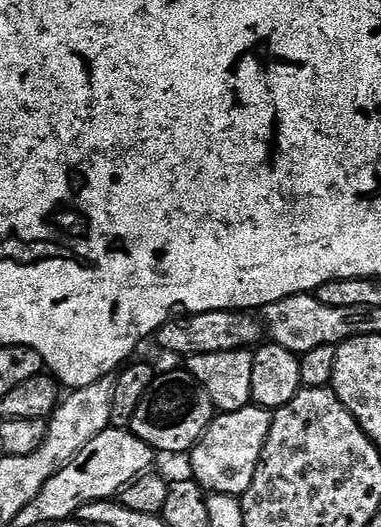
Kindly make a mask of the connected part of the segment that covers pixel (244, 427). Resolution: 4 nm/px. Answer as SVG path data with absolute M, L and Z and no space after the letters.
M251 403L239 411L218 412L209 430L193 450L193 473L198 485L210 494L222 493L228 497L240 498L251 487L257 469L261 466L261 456L273 426L274 414L270 410Z

